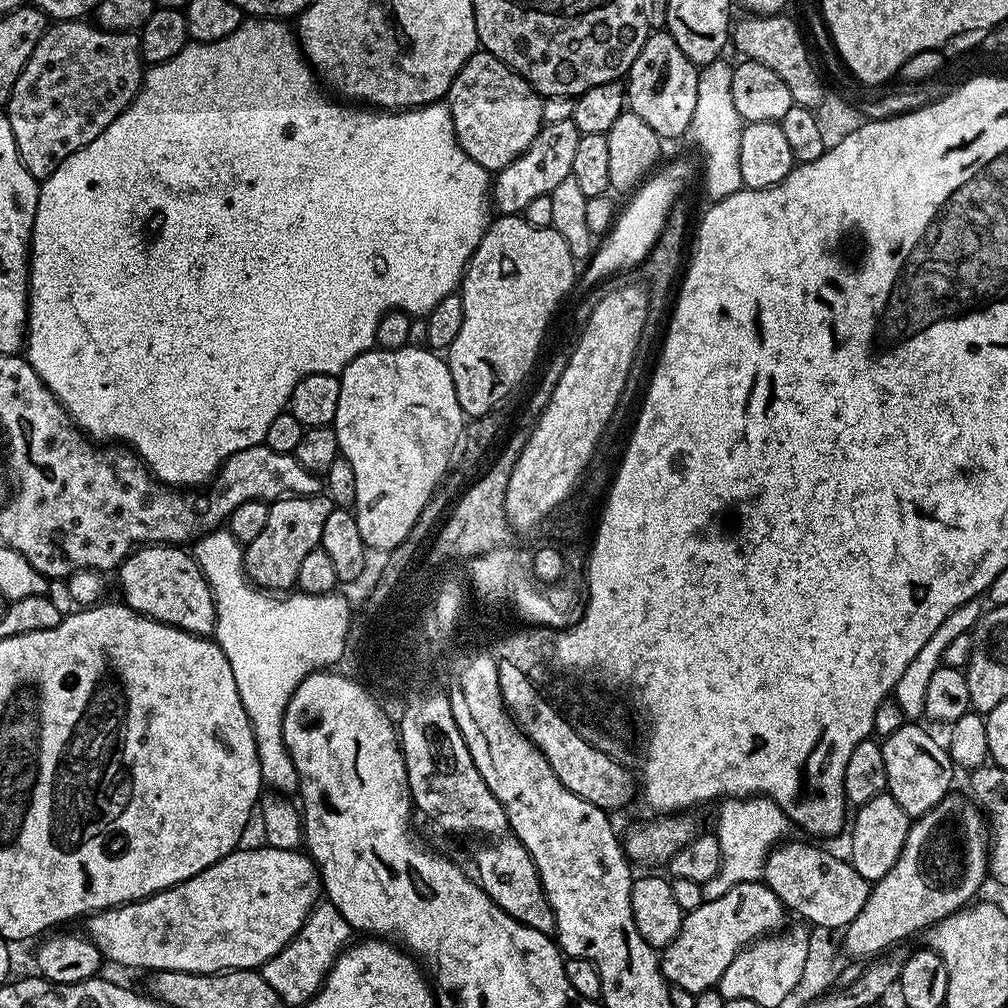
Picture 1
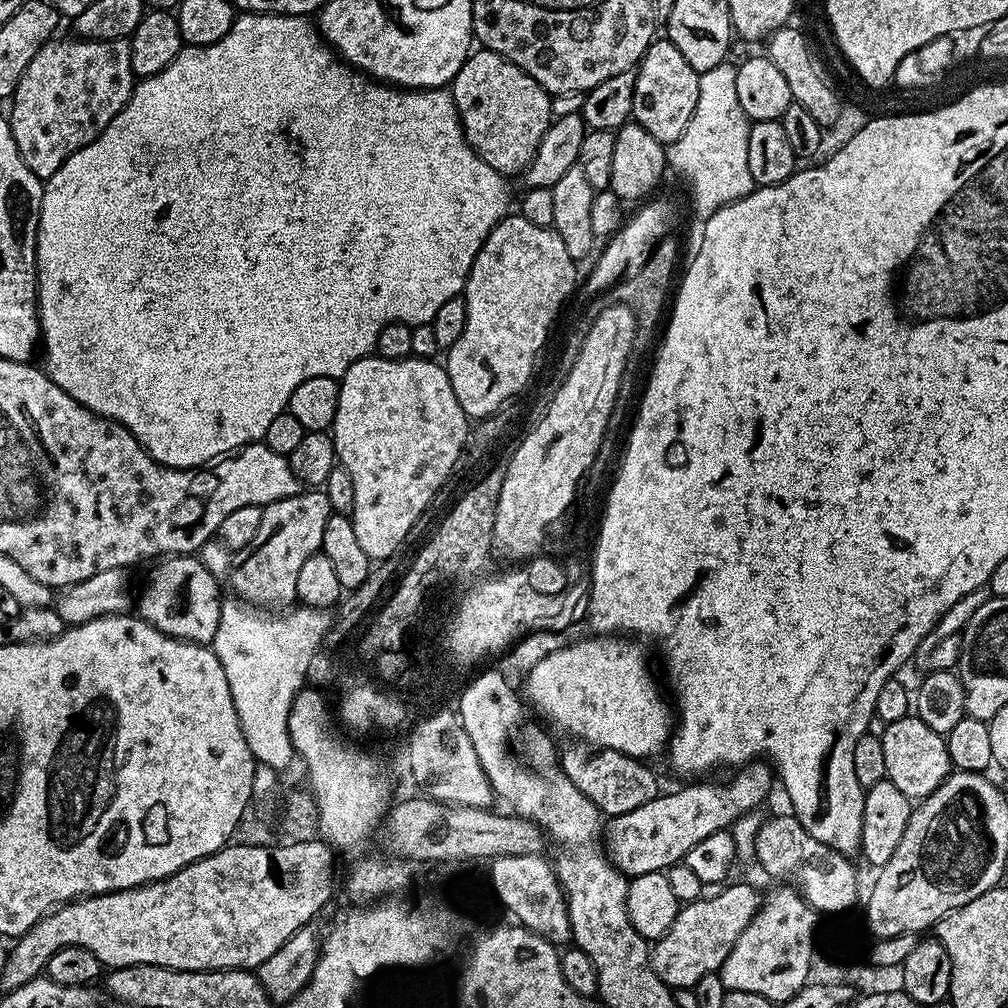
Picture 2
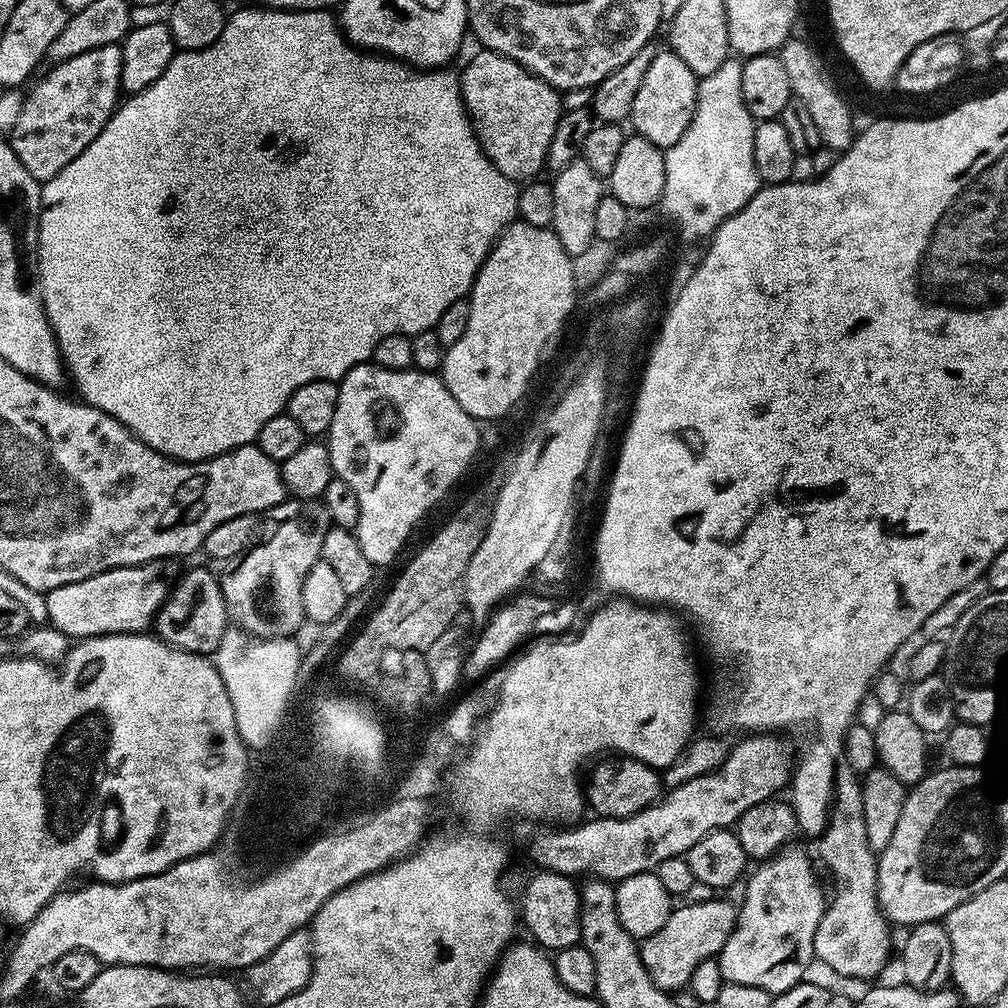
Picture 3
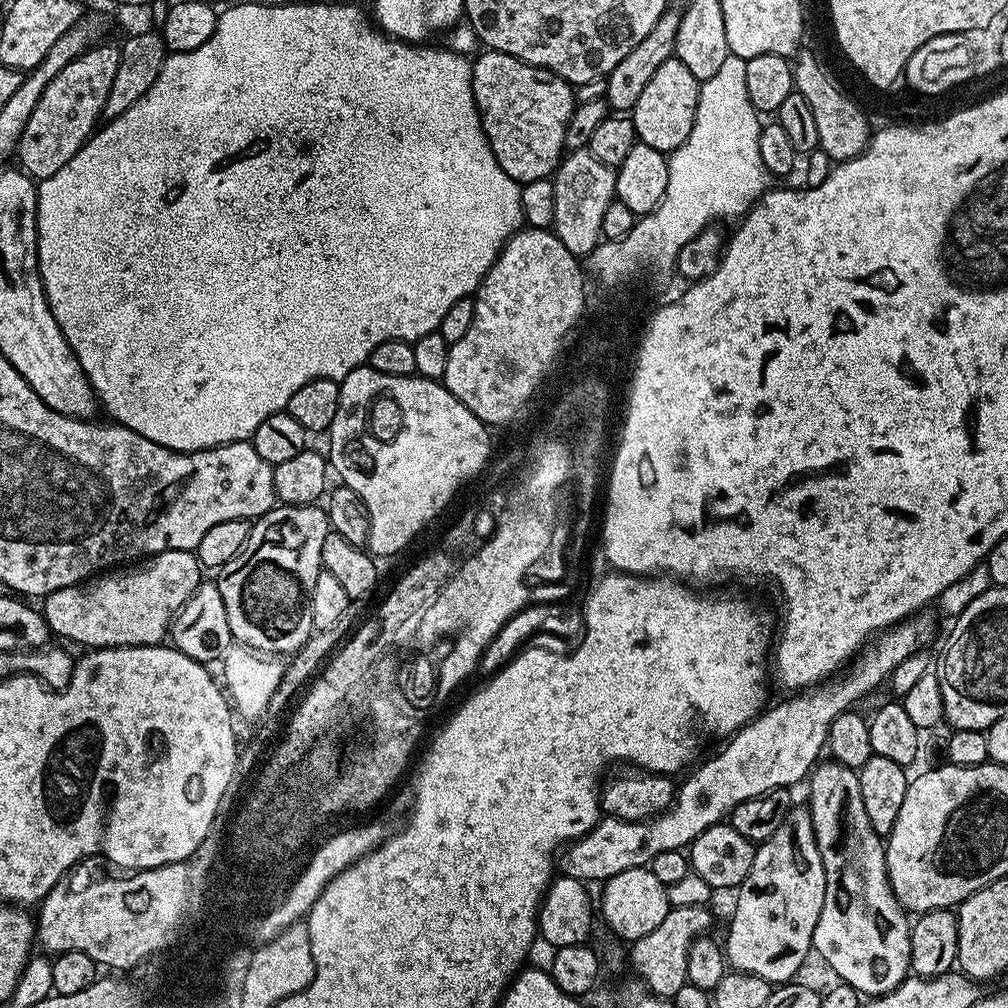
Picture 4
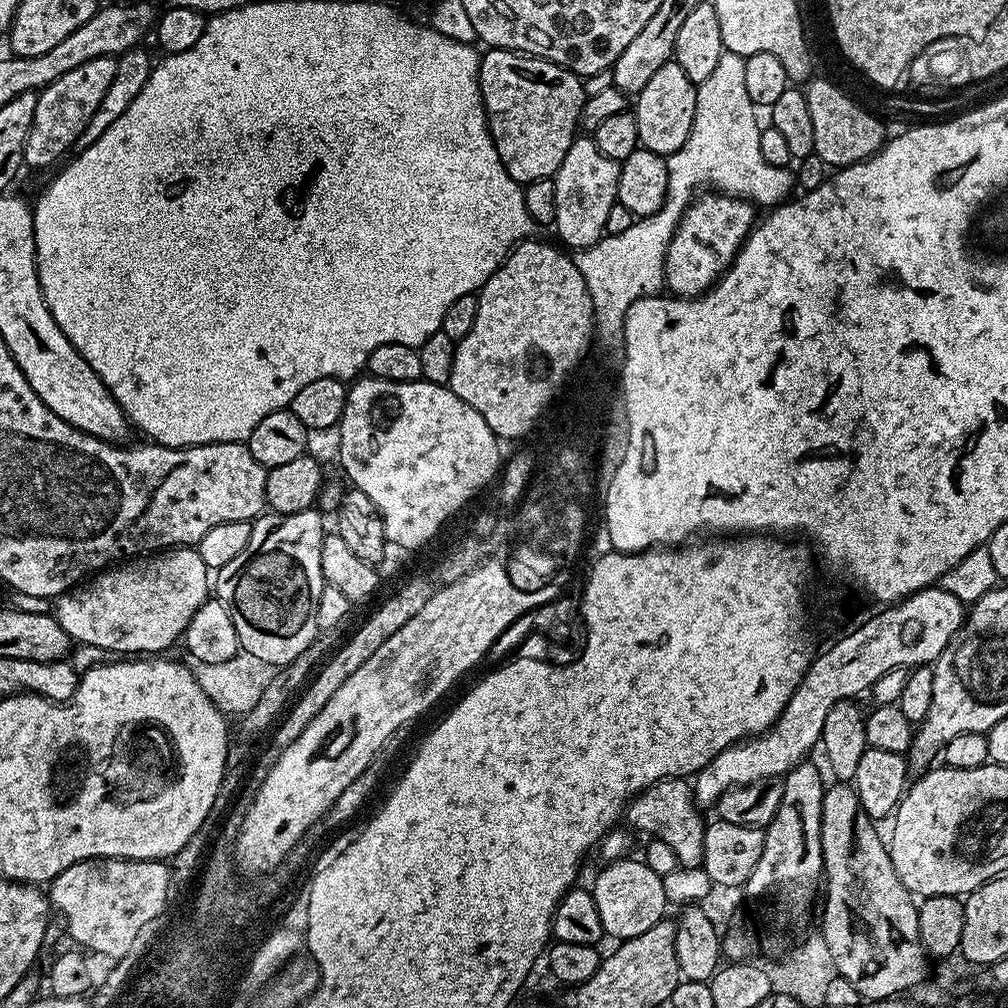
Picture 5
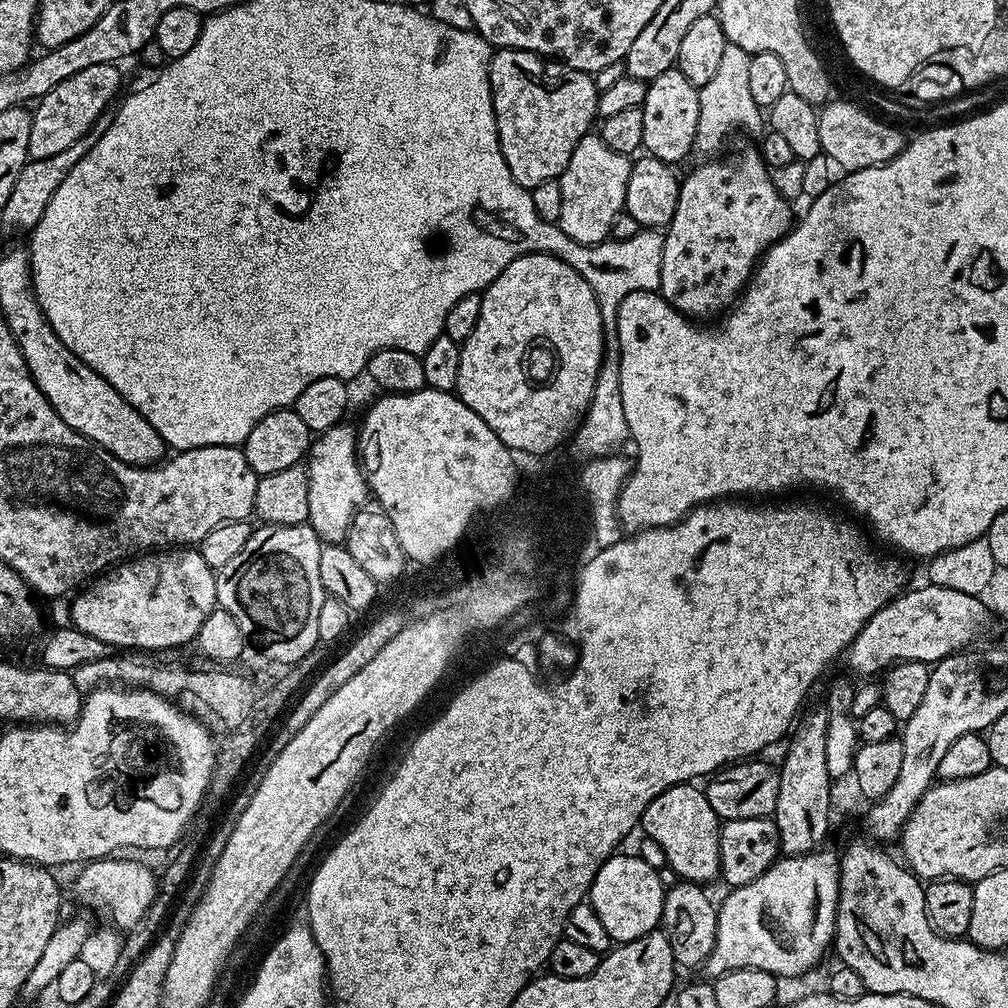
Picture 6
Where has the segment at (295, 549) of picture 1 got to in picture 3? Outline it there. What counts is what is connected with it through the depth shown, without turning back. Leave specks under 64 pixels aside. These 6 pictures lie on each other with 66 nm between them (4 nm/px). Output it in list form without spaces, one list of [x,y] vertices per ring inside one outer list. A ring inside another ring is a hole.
[[[288,498],[259,517],[256,532],[246,550],[227,561],[223,565],[224,573],[221,571],[218,576],[224,601],[228,603],[228,614],[235,627],[262,640],[292,638],[297,635],[295,632],[306,624],[302,584],[306,582],[306,574],[310,574],[310,566],[314,566],[314,562],[320,559],[322,538],[326,538],[329,526],[328,511],[320,500]]]

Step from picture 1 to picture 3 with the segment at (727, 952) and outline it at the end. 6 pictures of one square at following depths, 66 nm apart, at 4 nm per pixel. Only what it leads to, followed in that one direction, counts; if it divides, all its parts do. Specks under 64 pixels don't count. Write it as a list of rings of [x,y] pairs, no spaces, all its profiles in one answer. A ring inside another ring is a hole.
[[[700,900],[697,904],[673,907],[662,930],[654,930],[652,936],[639,941],[640,957],[654,986],[669,994],[687,989],[690,974],[694,974],[702,962],[719,957],[736,925],[737,911],[737,905],[728,900]]]

